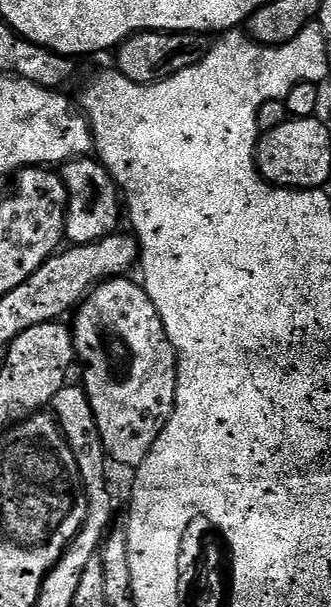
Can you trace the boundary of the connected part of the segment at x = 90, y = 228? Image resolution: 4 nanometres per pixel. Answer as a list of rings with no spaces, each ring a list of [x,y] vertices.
[[[98,158],[71,159],[68,163],[62,164],[61,174],[67,190],[66,242],[71,245],[96,243],[106,235],[116,234],[120,230],[121,192]]]

